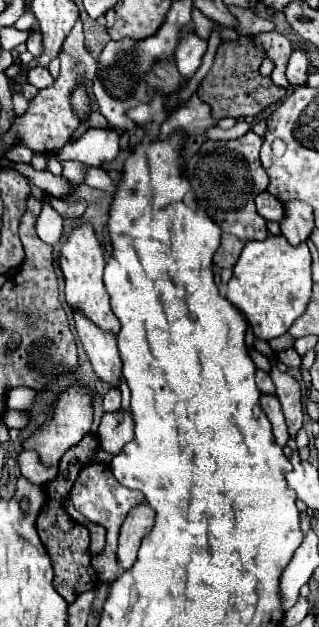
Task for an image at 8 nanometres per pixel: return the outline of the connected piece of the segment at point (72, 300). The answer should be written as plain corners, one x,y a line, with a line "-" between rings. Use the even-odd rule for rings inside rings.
82,223
78,227
74,227
68,235
68,239
64,241
62,249
60,249
60,257
58,257
62,275
64,275
64,285
66,285
66,301
72,309
80,309
90,321
94,321
98,327
112,331
114,335
118,335
120,331
120,321
118,317
112,313
110,307
110,297
108,291
104,287
102,275
104,275
104,245
98,239
92,223

